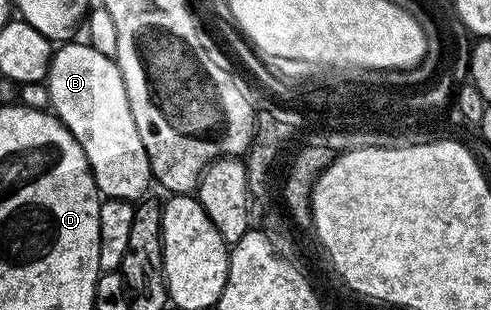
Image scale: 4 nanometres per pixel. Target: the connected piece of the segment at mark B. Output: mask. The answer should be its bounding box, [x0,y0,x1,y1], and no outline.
[45,41,153,201]

